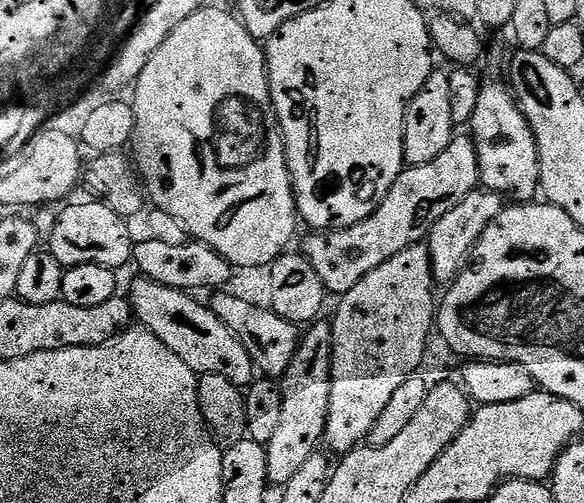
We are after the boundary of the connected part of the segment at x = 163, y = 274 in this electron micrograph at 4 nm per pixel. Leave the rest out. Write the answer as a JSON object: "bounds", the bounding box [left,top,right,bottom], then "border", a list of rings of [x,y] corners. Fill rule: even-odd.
{"bounds":[133,236,233,292],"border":[[[147,236],[144,242],[136,241],[133,246],[133,266],[139,269],[138,273],[144,278],[153,280],[165,288],[174,290],[186,290],[188,292],[199,292],[195,290],[207,290],[214,292],[228,285],[227,281],[233,273],[232,267],[213,248],[209,248],[203,242],[189,240],[185,244],[165,244],[162,240]]]}

